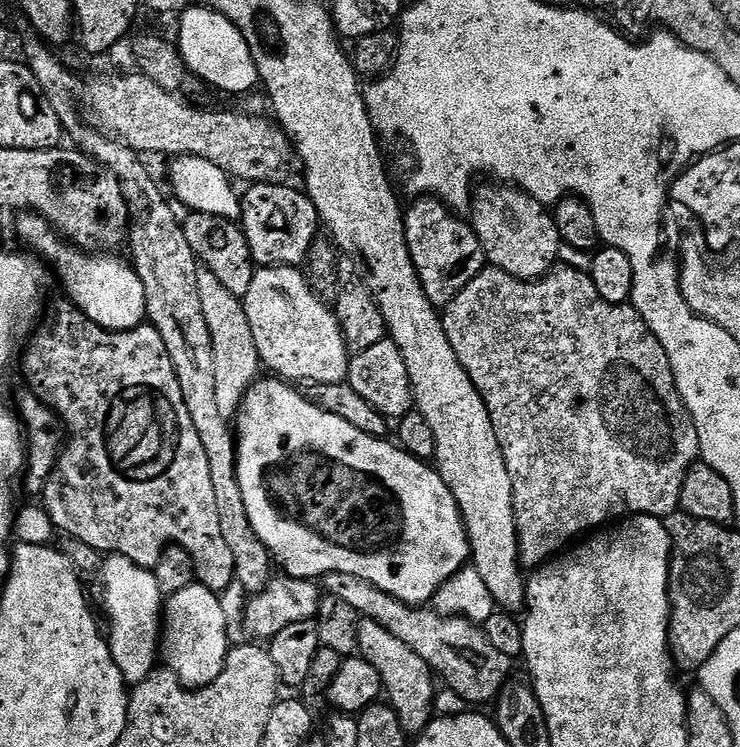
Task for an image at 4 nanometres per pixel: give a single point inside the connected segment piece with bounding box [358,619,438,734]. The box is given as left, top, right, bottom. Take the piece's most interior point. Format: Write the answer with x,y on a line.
410,684

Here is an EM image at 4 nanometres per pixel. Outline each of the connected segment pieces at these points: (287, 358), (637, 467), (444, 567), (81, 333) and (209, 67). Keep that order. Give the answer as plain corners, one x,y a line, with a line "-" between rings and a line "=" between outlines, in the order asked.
260,266
242,298
261,365
288,382
345,383
350,353
335,311
317,296
296,266
=
485,266
456,295
454,302
450,302
447,308
443,309
442,319
446,338
450,338
454,354
458,354
458,362
462,362
466,374
470,374
470,382
478,386
486,402
486,410
490,410
490,422
494,422
494,434
498,434
502,458
506,458
506,470
510,470
516,515
516,547
519,563
525,569
535,570
541,567
557,554
563,553
569,545
579,541
585,534
603,529
621,518
629,516
667,518
679,509
682,482
686,482
686,474
700,456
698,430
694,426
690,410
682,402
682,394
676,385
674,370
670,366
670,358
662,342
654,338
642,314
638,314
638,310
632,307
631,303
606,302
606,298
602,298
602,294
594,290
591,275
573,268
556,266
538,280
519,280
506,274
506,270
=
265,378
257,379
253,384
251,390
246,394
244,405
240,407
240,411
234,421
234,435
236,437
236,469
238,470
238,486
242,486
242,502
246,502
246,514
250,514
250,526
254,526
254,534
258,534
258,538
262,538
262,542
267,546
268,552
272,555
273,561
277,565
280,564
285,569
283,570
287,575
296,577
297,580
316,580
341,572
342,574
354,574
354,578
362,578
366,582
370,582
374,586
378,586
378,590
386,590
386,594
390,594
394,598
401,600
403,604
410,604
413,606
424,606
433,599
436,591
447,582
451,576
455,575
457,571
465,567
470,560
470,549
468,547
468,531
464,529
464,519
460,513
458,502
454,498
454,494
446,486
446,482
442,482
440,473
436,471
435,467
429,466
425,461
414,458
405,452
403,448
397,446
395,443
387,444
387,439
379,436
371,436
362,430
358,430
354,426
350,426
350,422
342,422
342,418
338,418
338,414
330,414
326,410
322,410
317,404
312,403
303,391
295,392
291,383
285,382
280,378
268,378
272,380
264,380
=
65,302
60,304
52,312
52,321
49,324
41,323
38,331
27,341
28,349
23,349
22,360
24,356
24,380
27,387
37,396
47,408
53,408
57,416
64,421
66,429
67,443
63,445
60,453
60,459
57,460
54,470
50,474
50,478
44,484
44,491
42,493
42,506
48,512
48,517
52,520
53,529
59,530
64,536
73,536
78,538
78,542
86,542
86,546
94,546
94,550
98,550
101,554
115,554
117,556
125,556
130,558
130,562
134,562
138,566
147,568
149,570
155,569
159,562
160,553
164,551
169,545
176,545
186,550
193,559
193,566
196,567
196,580
201,584
205,584
211,592
221,594
227,590
227,587
236,579
236,567
234,566
234,554
230,554
230,545
227,544
225,536
222,534
222,525
218,523
218,501
214,499
214,482
210,479
210,462
206,462
206,449
202,446
202,441
198,438
198,430
194,430
194,422
190,422
190,414
186,410
186,398
182,398
182,386
178,386
178,374
174,370
174,362
170,362
170,350
166,350
166,342
162,342
162,334
158,334
158,330
150,323
139,324
137,328
131,328
125,332
108,332
102,326
98,326
90,318
86,318
86,314
80,311
75,304
=
185,8
180,20
178,47
189,71
224,92
248,92
257,87
256,63
242,33
213,8

